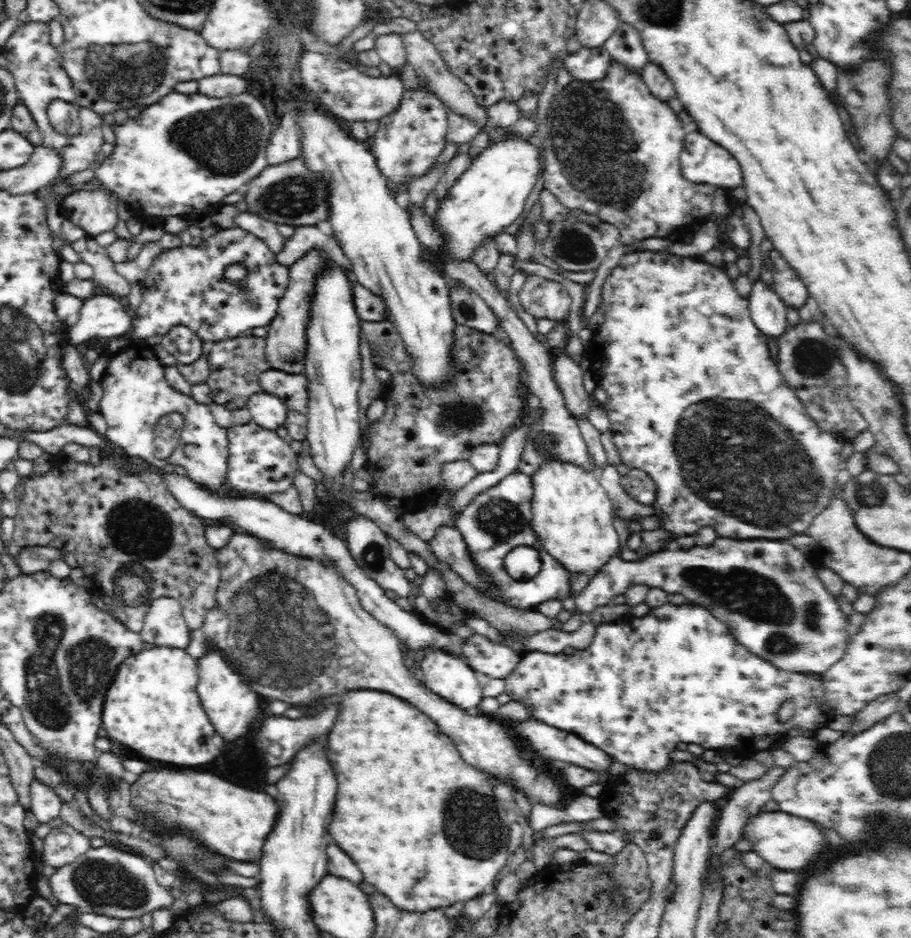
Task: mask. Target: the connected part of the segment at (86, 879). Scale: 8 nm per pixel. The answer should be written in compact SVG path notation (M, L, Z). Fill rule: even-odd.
M110 844L102 847L87 850L82 856L79 856L74 862L58 868L57 872L48 878L53 896L55 896L62 904L71 904L80 913L86 912L103 914L112 918L126 920L126 918L138 918L144 916L146 912L152 912L162 906L170 909L174 897L170 895L157 882L152 865L146 864L146 860L142 856L134 856L130 852L122 852L116 848L112 848Z

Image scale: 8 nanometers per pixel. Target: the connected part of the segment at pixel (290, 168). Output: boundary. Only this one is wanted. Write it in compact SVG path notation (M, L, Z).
M298 154L294 160L282 164L268 165L243 191L245 195L242 200L248 206L245 212L274 224L315 226L321 220L327 220L329 215L329 188L325 180L317 178L307 169L303 154Z

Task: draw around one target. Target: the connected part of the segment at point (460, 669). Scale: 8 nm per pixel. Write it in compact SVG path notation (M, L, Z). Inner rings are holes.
M426 652L422 662L426 688L467 712L478 712L482 699L482 686L474 669L454 654Z

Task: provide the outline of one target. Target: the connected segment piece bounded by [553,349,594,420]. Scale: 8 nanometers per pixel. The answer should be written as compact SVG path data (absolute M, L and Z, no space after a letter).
M565 349L553 362L553 377L564 396L569 413L577 420L582 416L588 417L594 402L584 388L582 369L566 355Z

